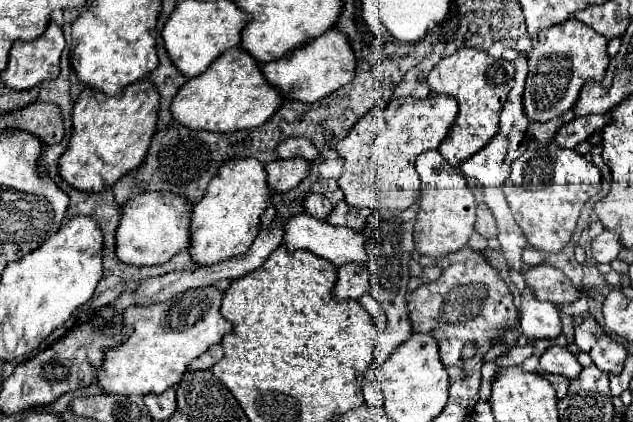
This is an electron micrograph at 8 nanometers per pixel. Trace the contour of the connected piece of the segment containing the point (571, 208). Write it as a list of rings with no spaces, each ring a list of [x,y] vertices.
[[[528,143],[522,157],[512,163],[512,173],[504,181],[504,195],[512,215],[530,247],[556,253],[568,245],[576,229],[582,205],[600,191],[600,171],[574,149],[556,147],[556,143]]]

